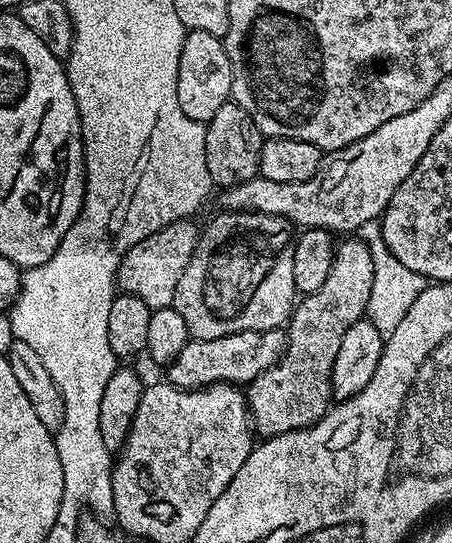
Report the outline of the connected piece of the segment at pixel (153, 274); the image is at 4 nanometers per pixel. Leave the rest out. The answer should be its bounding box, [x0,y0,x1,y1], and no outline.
[116,219,198,310]

